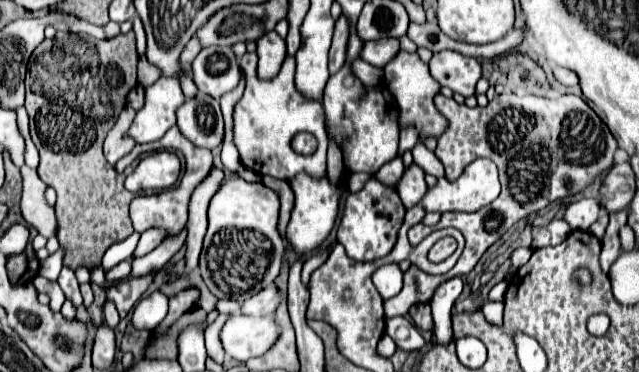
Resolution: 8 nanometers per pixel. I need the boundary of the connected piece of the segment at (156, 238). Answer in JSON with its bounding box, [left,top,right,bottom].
[134,229,166,257]

